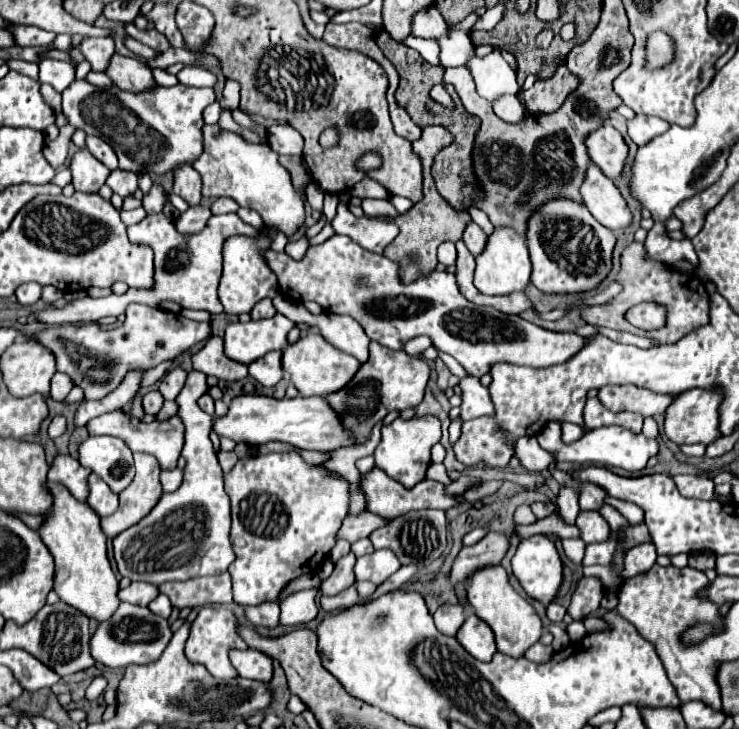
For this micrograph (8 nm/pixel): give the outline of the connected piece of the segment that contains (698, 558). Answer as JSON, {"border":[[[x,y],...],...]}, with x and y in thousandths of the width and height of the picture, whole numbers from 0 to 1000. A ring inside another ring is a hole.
{"border":[[[955,756],[955,759],[945,759],[945,761],[934,761],[934,778],[945,781],[945,783],[955,783],[955,781],[969,781],[969,764]]]}

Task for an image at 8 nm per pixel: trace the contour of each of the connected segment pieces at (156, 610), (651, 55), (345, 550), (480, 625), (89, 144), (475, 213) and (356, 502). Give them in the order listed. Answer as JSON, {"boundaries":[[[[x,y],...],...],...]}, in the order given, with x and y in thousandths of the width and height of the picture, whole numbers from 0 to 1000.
{"boundaries":[[[[214,816],[214,819],[200,830],[200,835],[203,835],[208,844],[217,844],[217,846],[222,846],[222,849],[227,849],[230,841],[233,841],[233,830],[230,830],[230,822],[227,822],[225,816]]],[[[896,43],[880,45],[880,51],[874,53],[877,95],[890,95],[890,92],[904,89],[909,84],[909,78],[912,78],[909,53],[901,45],[896,45]]],[[[459,739],[455,743],[455,748],[449,752],[449,756],[444,760],[444,767],[449,770],[451,772],[455,772],[460,764],[464,764],[465,761],[471,760],[474,756],[475,746],[465,741]]],[[[636,844],[628,857],[620,863],[617,877],[622,885],[647,907],[663,907],[671,896],[668,868],[663,868],[663,860],[644,844]]],[[[119,185],[119,188],[116,188],[116,204],[119,204],[135,224],[141,224],[149,235],[160,232],[160,215],[157,215],[154,204],[152,204],[141,191],[135,191],[135,188],[130,188],[130,185]]],[[[636,284],[636,287],[633,287],[633,295],[636,295],[636,298],[639,298],[639,303],[641,303],[641,306],[647,306],[647,309],[660,320],[660,322],[668,317],[668,309],[666,309],[666,306],[663,306],[663,300],[658,298],[658,292],[652,292],[650,287]]],[[[476,663],[474,668],[474,706],[484,706],[490,704],[490,676],[484,676],[484,665]]]]}

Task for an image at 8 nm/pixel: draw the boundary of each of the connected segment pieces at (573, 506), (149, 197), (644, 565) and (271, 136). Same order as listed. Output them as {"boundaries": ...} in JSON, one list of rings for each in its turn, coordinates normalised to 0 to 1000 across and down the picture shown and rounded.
{"boundaries":[[[[760,668],[755,676],[755,698],[766,717],[774,717],[774,706],[782,706],[782,671]]],[[[206,251],[203,262],[195,267],[195,287],[198,287],[203,295],[206,295],[206,292],[214,292],[214,289],[222,287],[225,276],[227,276],[227,265],[222,262],[222,257],[214,254],[214,251]]],[[[861,748],[858,753],[853,753],[853,759],[847,759],[844,767],[844,778],[842,778],[842,794],[853,794],[861,791],[866,786],[874,786],[885,772],[888,772],[888,753],[885,748]]],[[[373,169],[363,174],[363,196],[376,213],[409,213],[411,191],[387,169]]]]}

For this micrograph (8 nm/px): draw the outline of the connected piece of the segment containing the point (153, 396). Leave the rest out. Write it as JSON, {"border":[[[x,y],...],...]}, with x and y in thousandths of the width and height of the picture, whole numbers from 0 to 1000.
{"border":[[[200,536],[195,545],[192,545],[192,558],[195,558],[195,567],[198,569],[211,569],[219,558],[219,542],[214,536]]]}

